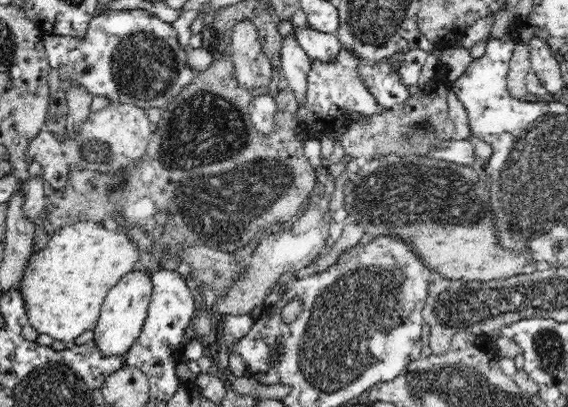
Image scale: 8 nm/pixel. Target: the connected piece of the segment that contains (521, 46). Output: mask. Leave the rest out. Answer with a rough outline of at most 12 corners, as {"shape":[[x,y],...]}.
{"shape":[[517,41],[507,86],[514,99],[529,92],[530,46]]}

